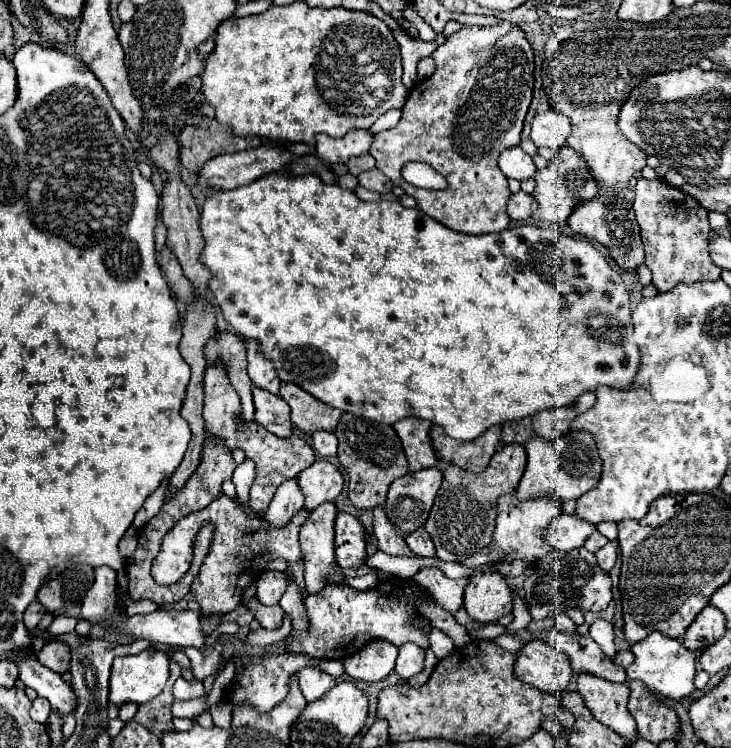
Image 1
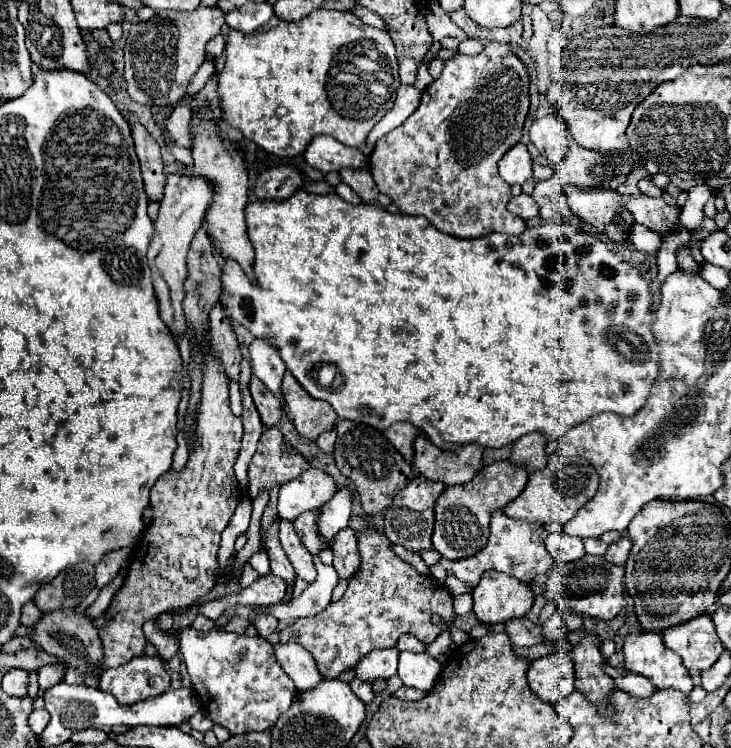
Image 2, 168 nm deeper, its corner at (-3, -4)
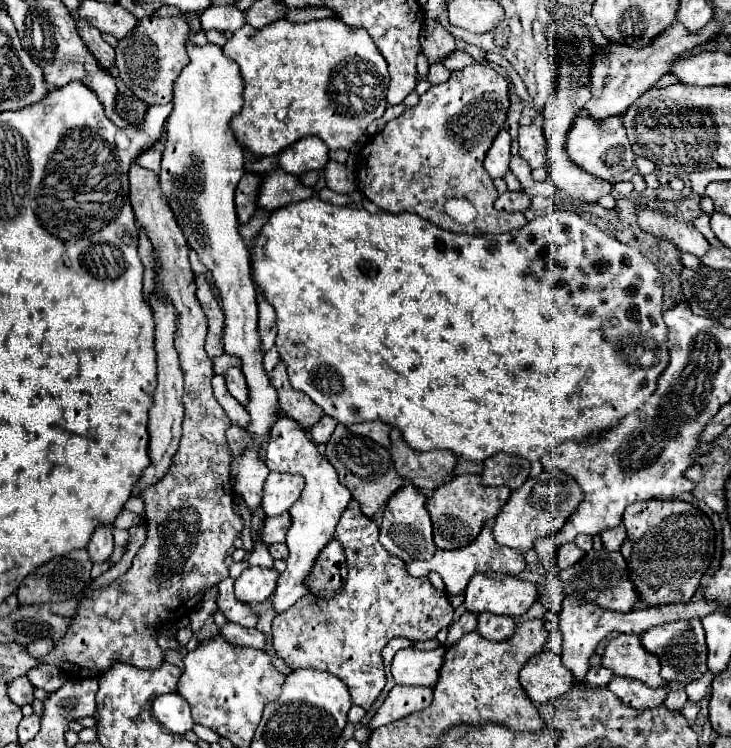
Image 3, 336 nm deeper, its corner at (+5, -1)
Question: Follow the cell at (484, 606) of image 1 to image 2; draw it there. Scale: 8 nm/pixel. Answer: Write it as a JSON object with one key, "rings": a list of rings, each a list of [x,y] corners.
{"rings":[[[484,572],[472,590],[474,614],[482,624],[522,618],[532,608],[532,590],[504,572]]]}

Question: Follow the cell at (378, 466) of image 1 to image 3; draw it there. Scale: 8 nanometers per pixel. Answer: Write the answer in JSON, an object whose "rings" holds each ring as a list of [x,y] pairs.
{"rings":[[[336,425],[330,441],[326,443],[326,459],[336,469],[340,483],[348,487],[352,497],[360,503],[360,509],[366,517],[372,517],[380,507],[384,507],[388,499],[406,483],[392,467],[392,459],[382,445],[348,431],[344,425]]]}

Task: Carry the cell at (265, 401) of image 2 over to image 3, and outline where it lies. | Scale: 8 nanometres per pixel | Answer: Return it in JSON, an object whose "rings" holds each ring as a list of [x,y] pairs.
{"rings":[[[228,367],[226,373],[224,373],[224,379],[226,379],[226,387],[228,387],[230,395],[232,395],[238,403],[246,405],[246,403],[248,403],[248,387],[246,387],[246,383],[244,383],[244,375],[242,375],[240,367]]]}

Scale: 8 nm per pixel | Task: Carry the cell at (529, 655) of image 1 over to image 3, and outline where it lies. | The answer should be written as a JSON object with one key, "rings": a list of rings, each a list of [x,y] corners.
{"rings":[[[542,651],[520,671],[520,685],[536,707],[562,697],[574,685],[572,673],[562,665],[560,655]]]}

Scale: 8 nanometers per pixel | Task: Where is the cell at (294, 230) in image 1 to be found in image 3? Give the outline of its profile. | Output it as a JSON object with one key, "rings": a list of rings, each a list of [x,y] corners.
{"rings":[[[314,195],[302,203],[276,209],[254,237],[254,243],[252,279],[276,309],[276,347],[286,363],[290,385],[304,391],[326,415],[342,425],[378,419],[400,429],[402,439],[416,451],[448,449],[466,461],[484,461],[496,453],[506,453],[532,463],[564,441],[586,445],[590,437],[598,437],[614,429],[620,419],[636,415],[656,391],[658,377],[668,367],[668,327],[662,319],[664,281],[660,271],[636,247],[606,235],[576,211],[554,209],[540,213],[522,229],[502,235],[464,235],[444,231],[414,213],[368,213],[366,209],[336,207]]]}

